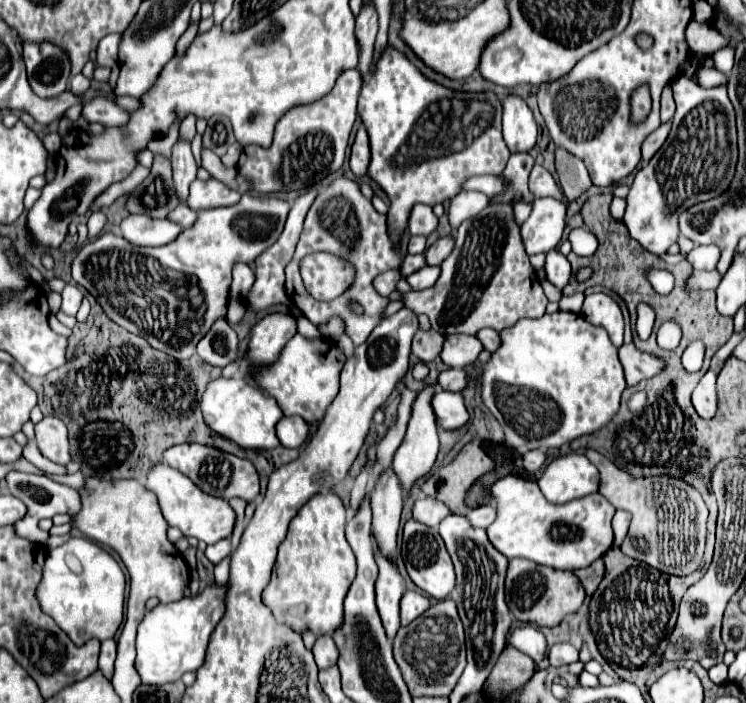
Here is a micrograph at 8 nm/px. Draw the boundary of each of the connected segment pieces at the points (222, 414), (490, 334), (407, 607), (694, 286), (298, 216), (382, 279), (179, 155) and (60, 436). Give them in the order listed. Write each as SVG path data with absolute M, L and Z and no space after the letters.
M216 379L208 383L208 389L200 401L206 425L218 435L238 443L246 449L274 449L280 447L276 437L276 425L284 417L282 409L276 405L274 397L260 391L254 385L248 385L244 379Z
M482 329L476 337L482 341L484 349L488 349L490 353L492 353L492 351L496 351L496 349L500 347L500 333L498 333L498 331L494 331L494 329Z
M406 591L400 599L402 625L408 625L416 617L420 617L420 613L424 613L428 607L430 607L430 599L426 595L422 595L418 591Z
M694 269L692 275L686 281L686 287L690 291L715 290L721 279L722 276L716 269L712 271L698 271L698 269Z
M310 191L306 195L300 195L292 209L290 209L290 215L288 215L288 221L286 221L286 227L282 231L282 235L278 237L278 241L274 245L270 245L256 261L254 261L254 285L250 289L250 293L246 295L246 305L252 309L252 311L264 311L264 309L270 309L272 305L284 305L288 311L290 311L290 299L286 297L286 289L284 289L284 267L290 263L292 255L294 255L294 247L298 243L298 237L302 233L302 223L304 223L304 217L312 205L316 197L316 191Z
M394 269L378 275L374 281L374 287L380 295L388 297L392 291L396 291L398 281L400 281L400 272L399 269Z
M176 141L172 147L172 173L174 173L174 183L176 183L176 193L182 201L188 197L188 187L196 179L196 159L190 149L190 141Z
M44 417L36 425L36 443L40 453L58 465L70 463L70 443L68 429L58 417Z

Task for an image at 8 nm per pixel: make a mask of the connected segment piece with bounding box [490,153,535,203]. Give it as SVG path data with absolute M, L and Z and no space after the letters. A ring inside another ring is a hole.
M514 153L504 169L504 177L508 181L508 191L502 197L494 197L494 203L516 203L516 201L534 201L528 188L528 178L534 166L534 158L530 153Z

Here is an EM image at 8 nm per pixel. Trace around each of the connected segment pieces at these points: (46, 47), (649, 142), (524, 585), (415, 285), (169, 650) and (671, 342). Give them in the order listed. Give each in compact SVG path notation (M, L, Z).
M48 41L24 43L24 63L32 91L42 97L58 97L66 91L70 79L70 61L64 49Z
M664 123L664 125L660 125L660 127L644 141L644 145L642 145L642 161L644 161L644 163L650 161L650 159L654 157L654 153L662 147L662 143L664 143L666 137L668 137L668 131L670 131L670 123Z
M512 559L506 575L506 601L510 613L524 623L538 627L556 627L568 613L576 613L586 599L580 579L572 571L558 571L552 567L536 565L528 559Z
M424 267L424 269L408 275L406 281L410 283L410 287L412 287L414 291L422 291L422 289L432 287L438 277L440 277L440 267Z
M210 583L202 593L192 597L182 597L174 603L160 603L152 611L146 613L142 623L138 625L136 637L136 671L142 677L144 685L166 685L178 681L184 673L200 669L204 665L206 647L210 635L214 633L216 625L224 617L226 611L226 593L228 585Z
M666 321L660 329L658 329L658 345L662 349L676 349L680 343L680 327L674 321Z

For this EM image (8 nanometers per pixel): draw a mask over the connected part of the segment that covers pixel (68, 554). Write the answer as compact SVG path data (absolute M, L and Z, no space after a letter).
M72 537L68 543L48 551L36 597L44 613L48 613L76 645L84 645L92 637L104 641L116 635L124 615L124 587L126 577L108 551L86 537Z

